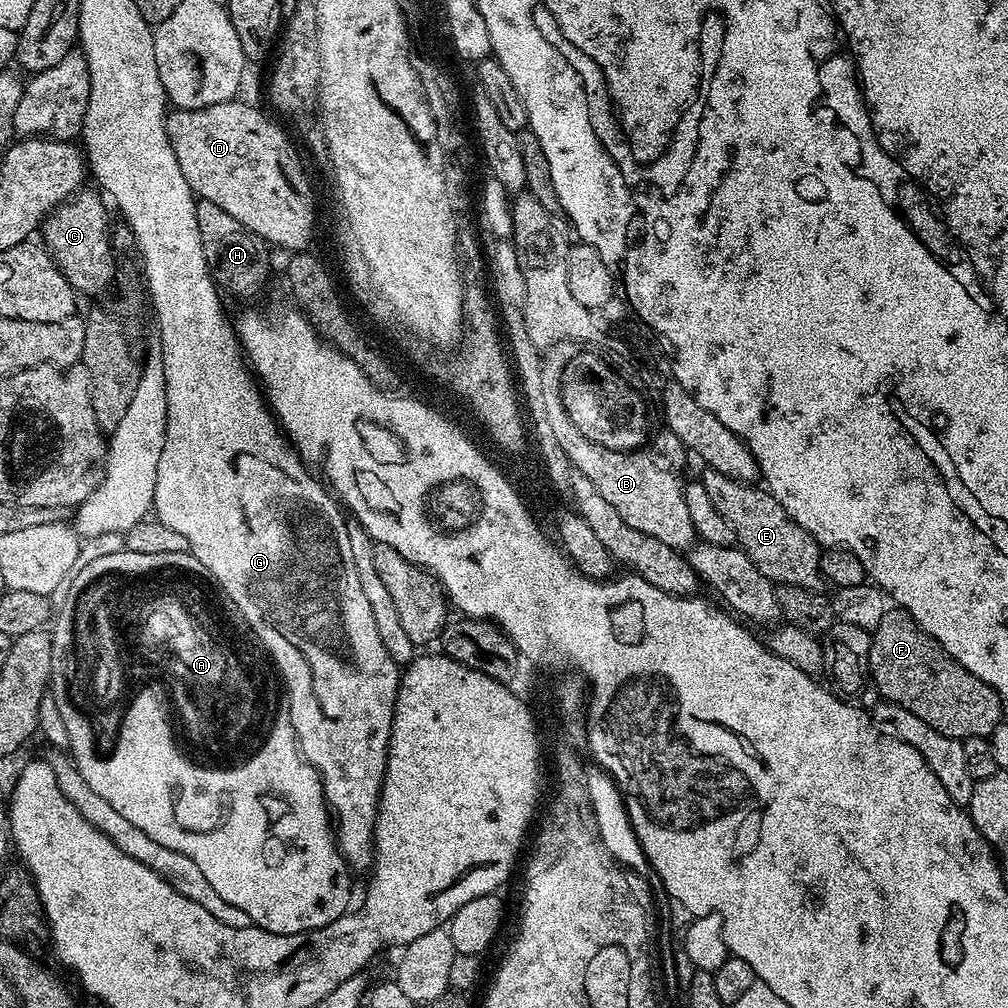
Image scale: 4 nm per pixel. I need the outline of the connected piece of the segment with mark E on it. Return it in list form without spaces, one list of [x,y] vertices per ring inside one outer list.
[[[705,471],[702,483],[706,486],[706,494],[710,494],[710,502],[722,518],[734,530],[736,544],[758,566],[762,574],[771,580],[773,585],[793,584],[813,590],[822,584],[820,574],[820,553],[822,551],[816,539],[802,526],[789,520],[786,510],[763,487],[752,482],[735,480],[721,472]]]

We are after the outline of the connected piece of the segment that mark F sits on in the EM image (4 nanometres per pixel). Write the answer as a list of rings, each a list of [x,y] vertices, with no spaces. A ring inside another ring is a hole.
[[[890,610],[878,622],[878,626],[871,631],[870,658],[868,659],[868,671],[870,680],[876,683],[879,695],[885,700],[900,704],[906,710],[918,714],[926,726],[934,726],[934,730],[941,732],[943,736],[949,736],[963,742],[971,736],[991,737],[993,730],[1002,723],[1000,716],[1006,708],[1005,701],[982,678],[974,678],[970,670],[966,670],[953,656],[949,656],[944,648],[930,634],[923,632],[914,622],[910,613],[903,610]]]

